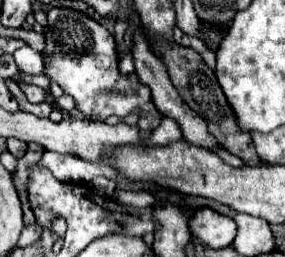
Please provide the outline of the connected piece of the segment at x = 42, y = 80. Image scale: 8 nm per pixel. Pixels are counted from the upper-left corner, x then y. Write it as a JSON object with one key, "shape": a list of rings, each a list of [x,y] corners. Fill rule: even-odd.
{"shape":[[[19,72],[19,79],[27,84],[37,85],[45,90],[49,90],[50,79],[45,75],[27,75],[26,73]]]}

